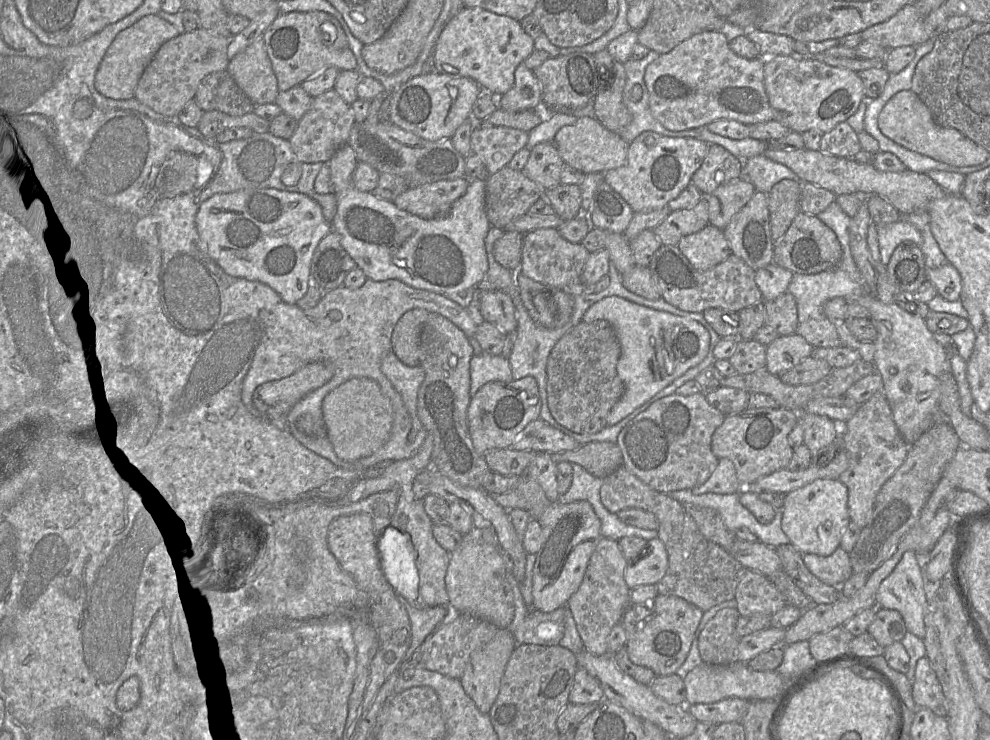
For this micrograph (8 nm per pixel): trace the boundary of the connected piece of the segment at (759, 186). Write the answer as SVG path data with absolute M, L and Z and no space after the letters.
M763 154L756 155L748 160L743 160L743 176L747 178L755 187L756 191L761 191L768 194L771 188L782 179L799 180L798 176L785 165L773 161Z

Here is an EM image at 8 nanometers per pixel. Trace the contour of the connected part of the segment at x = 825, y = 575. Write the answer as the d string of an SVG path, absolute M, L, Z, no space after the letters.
M840 546L829 556L802 555L807 569L825 584L840 587L853 574L849 554Z

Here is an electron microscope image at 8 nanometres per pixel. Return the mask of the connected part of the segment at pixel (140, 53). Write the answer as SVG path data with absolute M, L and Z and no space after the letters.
M147 15L132 26L119 32L108 48L96 72L94 86L103 96L115 100L127 100L134 97L138 82L146 67L152 61L160 47L167 41L179 36L176 27L158 15Z

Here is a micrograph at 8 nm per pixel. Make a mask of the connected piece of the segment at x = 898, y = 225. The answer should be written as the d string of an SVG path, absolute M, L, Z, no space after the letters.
M904 216L893 223L876 225L878 232L878 243L881 255L881 263L884 266L890 261L895 248L903 241L913 241L921 247L922 235L916 227L909 223Z

